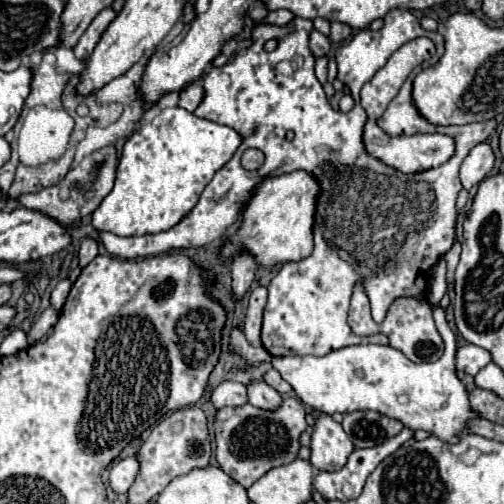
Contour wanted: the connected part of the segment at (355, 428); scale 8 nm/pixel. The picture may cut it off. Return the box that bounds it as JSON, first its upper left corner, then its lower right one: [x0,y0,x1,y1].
[342,411,404,447]

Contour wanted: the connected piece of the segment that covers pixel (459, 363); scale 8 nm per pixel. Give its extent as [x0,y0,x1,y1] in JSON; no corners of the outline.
[456,345,492,375]

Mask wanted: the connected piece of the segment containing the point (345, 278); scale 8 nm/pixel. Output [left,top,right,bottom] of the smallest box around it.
[100,9,496,355]

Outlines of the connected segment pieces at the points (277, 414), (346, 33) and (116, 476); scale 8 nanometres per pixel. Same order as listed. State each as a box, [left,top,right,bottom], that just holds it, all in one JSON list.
[[214,397,306,489],[330,21,352,41],[108,457,138,495]]

